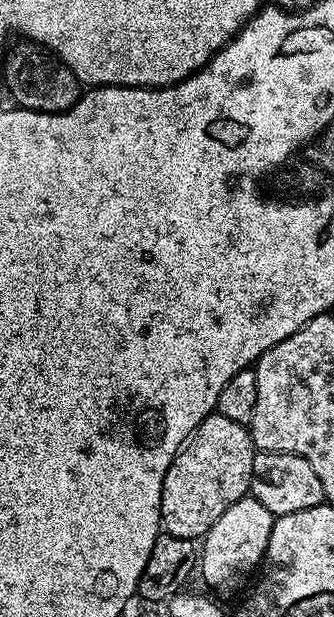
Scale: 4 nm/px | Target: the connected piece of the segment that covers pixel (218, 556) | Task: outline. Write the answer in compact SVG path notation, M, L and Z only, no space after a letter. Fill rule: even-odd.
M239 498L208 530L198 550L198 574L208 586L216 590L232 590L239 582L253 577L252 569L264 562L266 544L270 544L270 532L274 516L256 498Z

